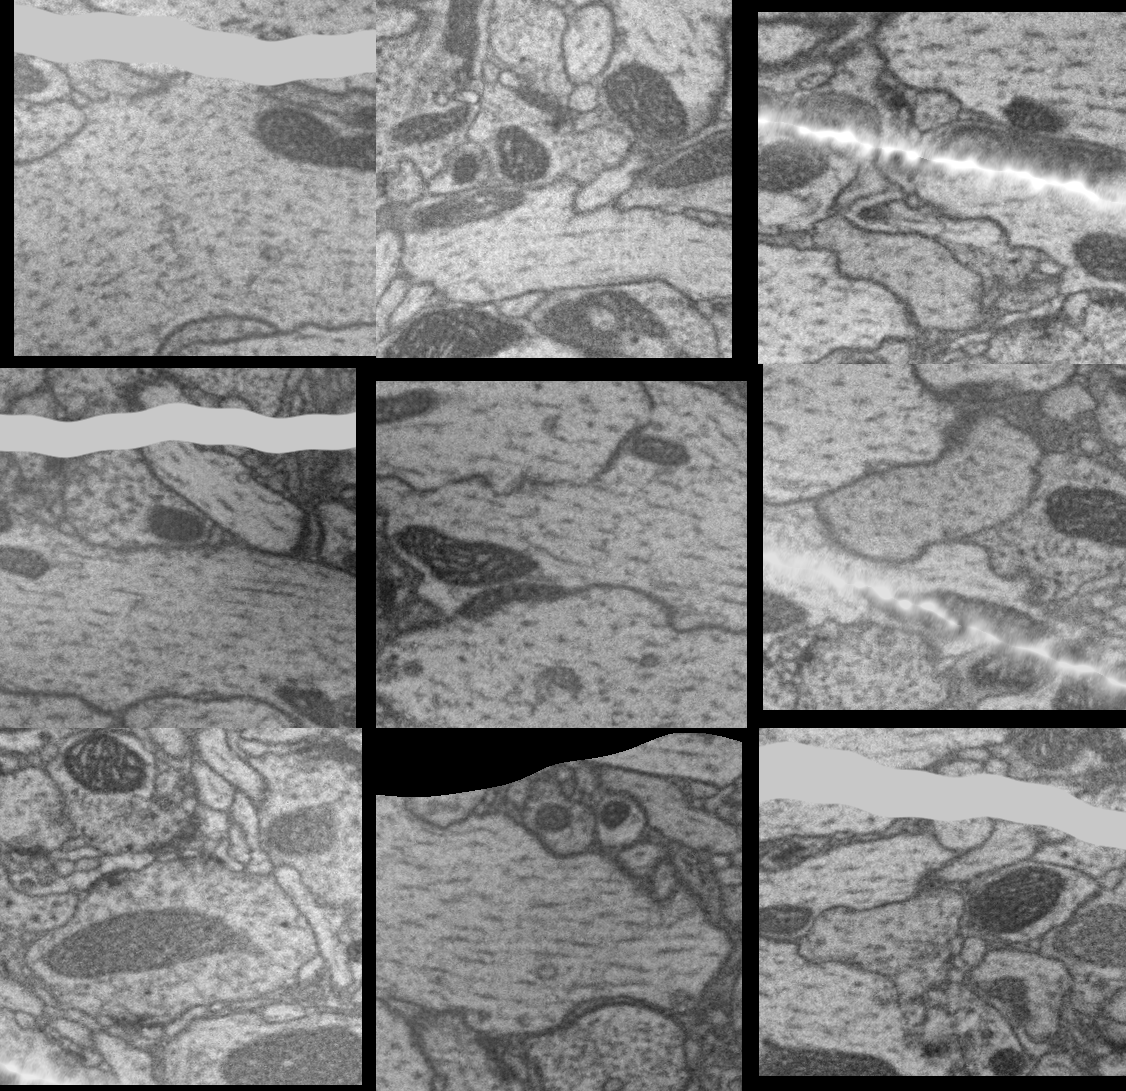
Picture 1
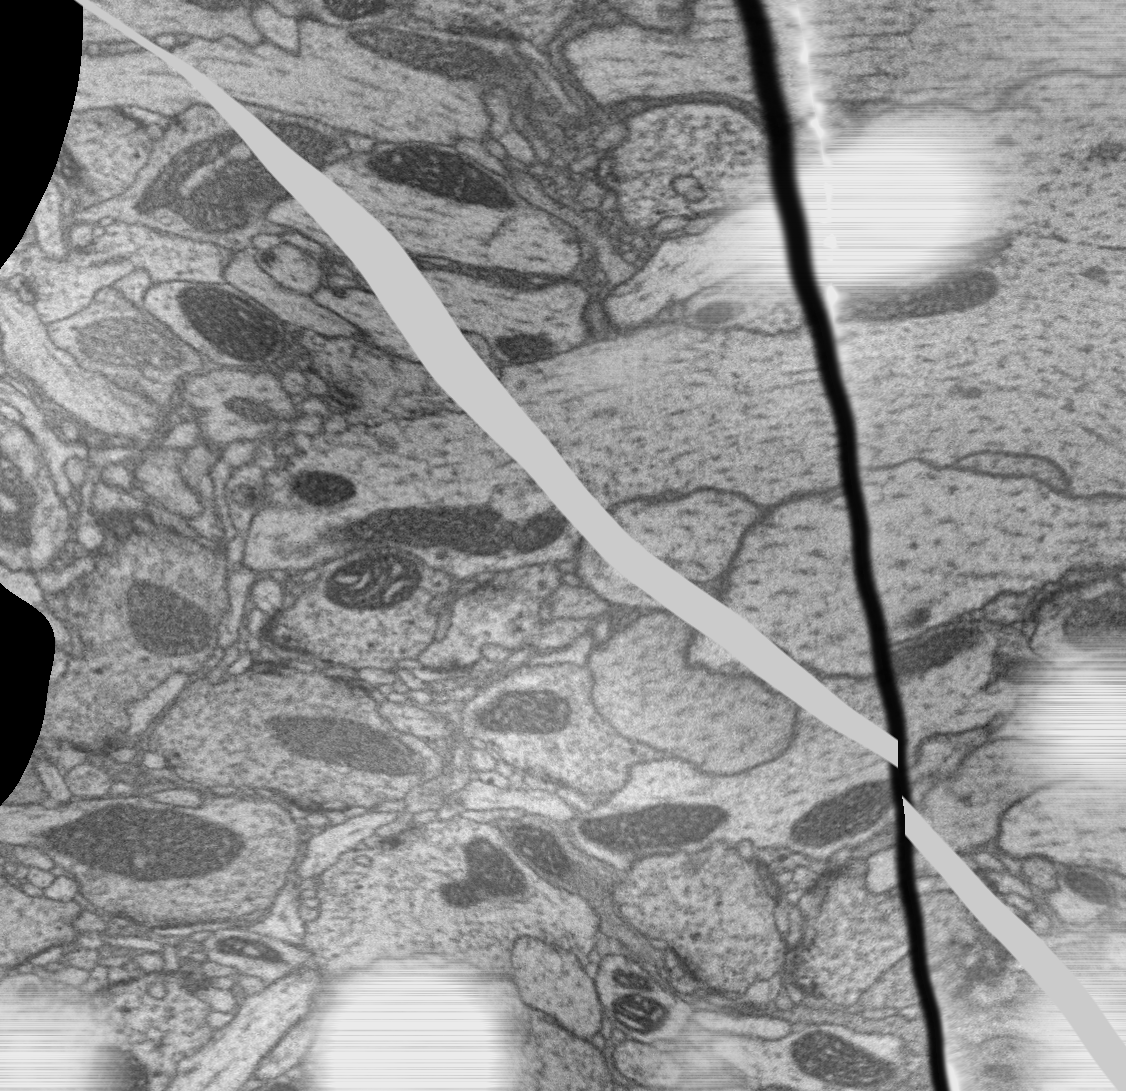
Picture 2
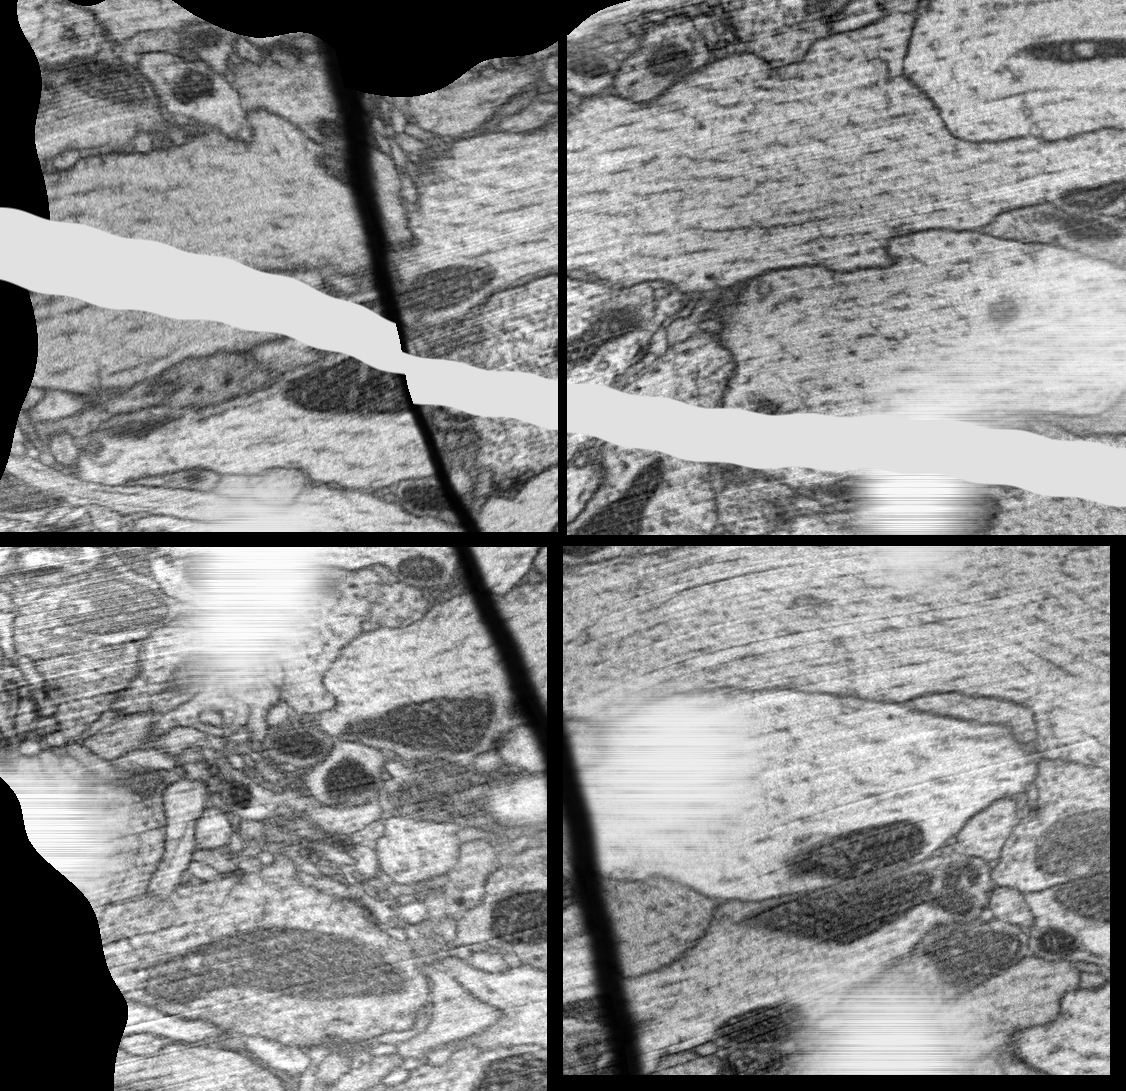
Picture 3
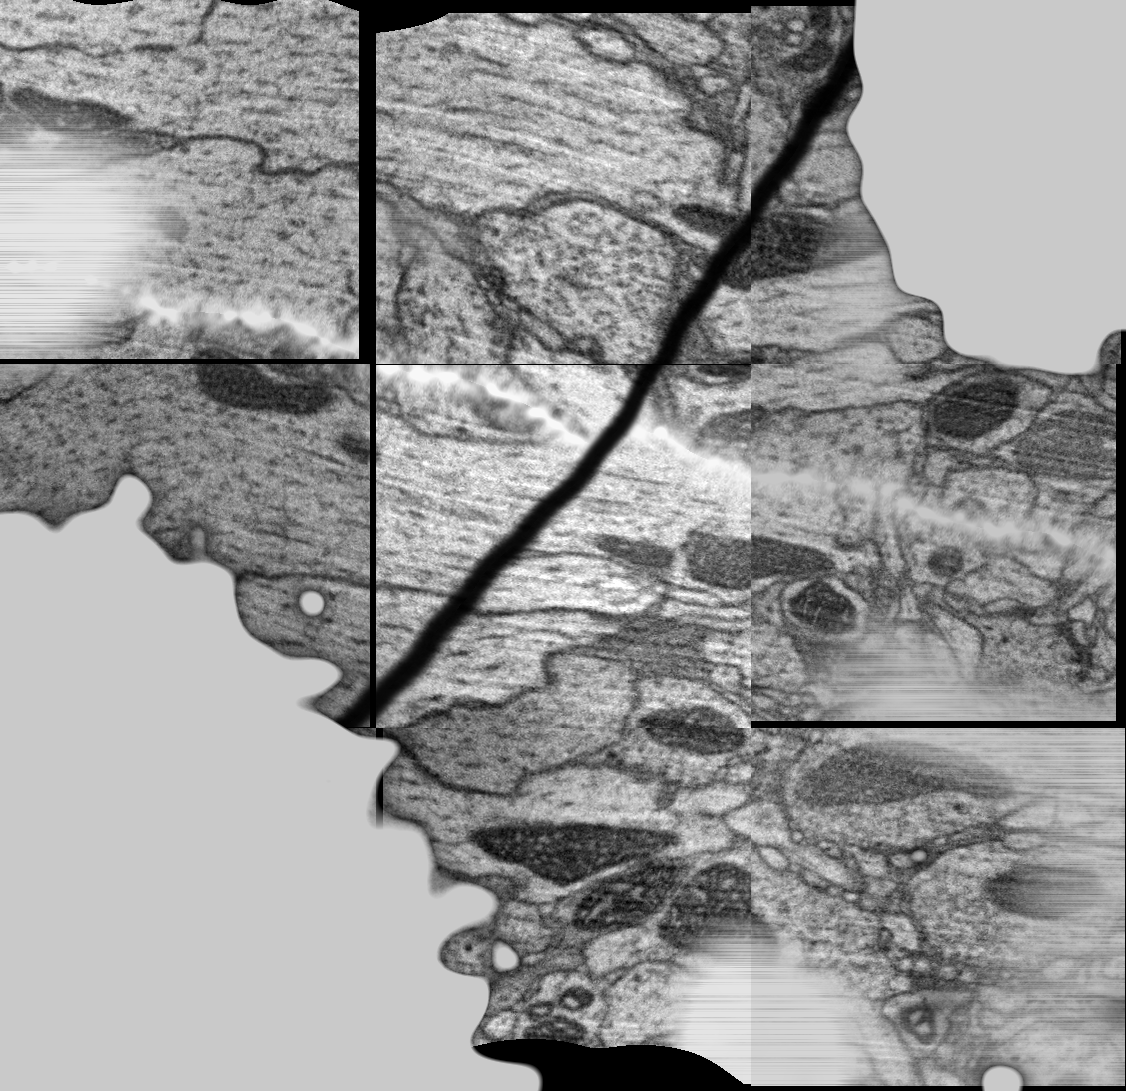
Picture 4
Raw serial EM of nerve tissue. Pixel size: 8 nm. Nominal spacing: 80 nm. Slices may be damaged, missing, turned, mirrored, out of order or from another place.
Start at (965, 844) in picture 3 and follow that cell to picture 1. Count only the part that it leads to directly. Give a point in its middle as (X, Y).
(933, 109)

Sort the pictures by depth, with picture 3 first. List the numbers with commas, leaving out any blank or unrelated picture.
3, 4, 1, 2

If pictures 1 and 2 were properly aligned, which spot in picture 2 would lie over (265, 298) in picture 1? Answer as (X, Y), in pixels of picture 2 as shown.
(966, 434)

